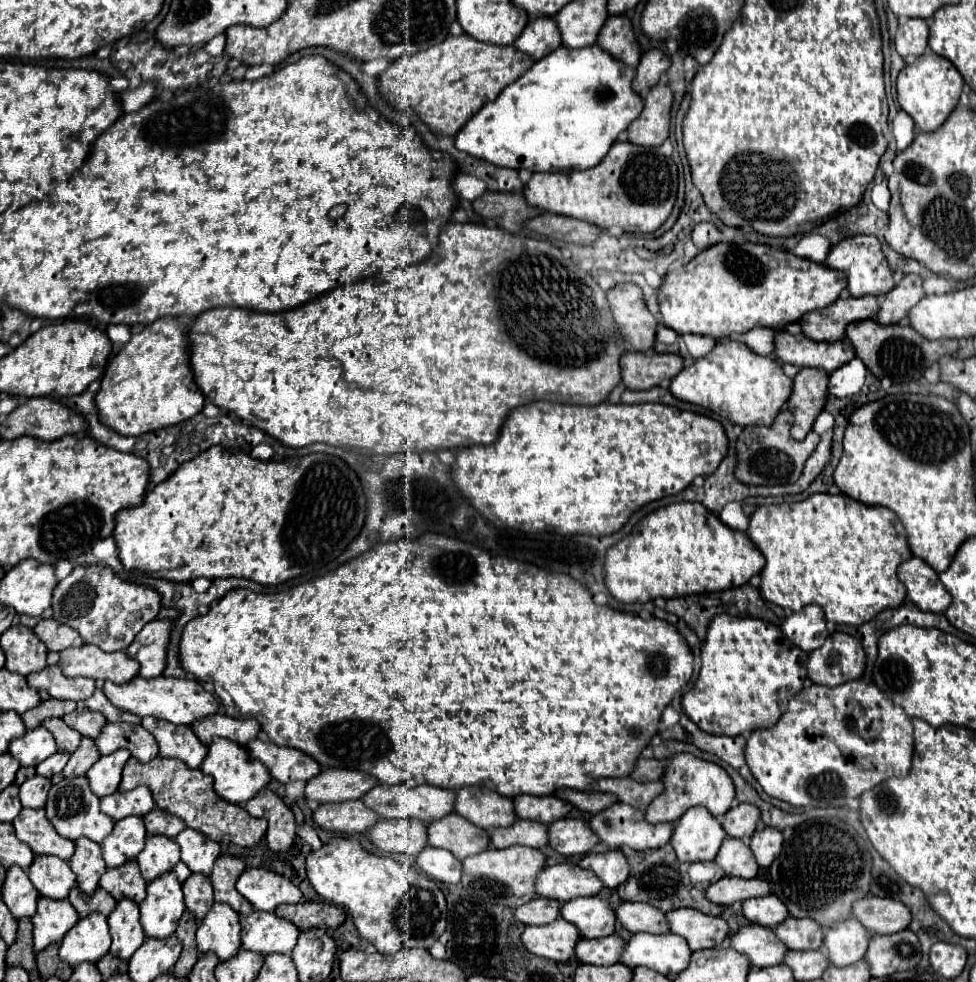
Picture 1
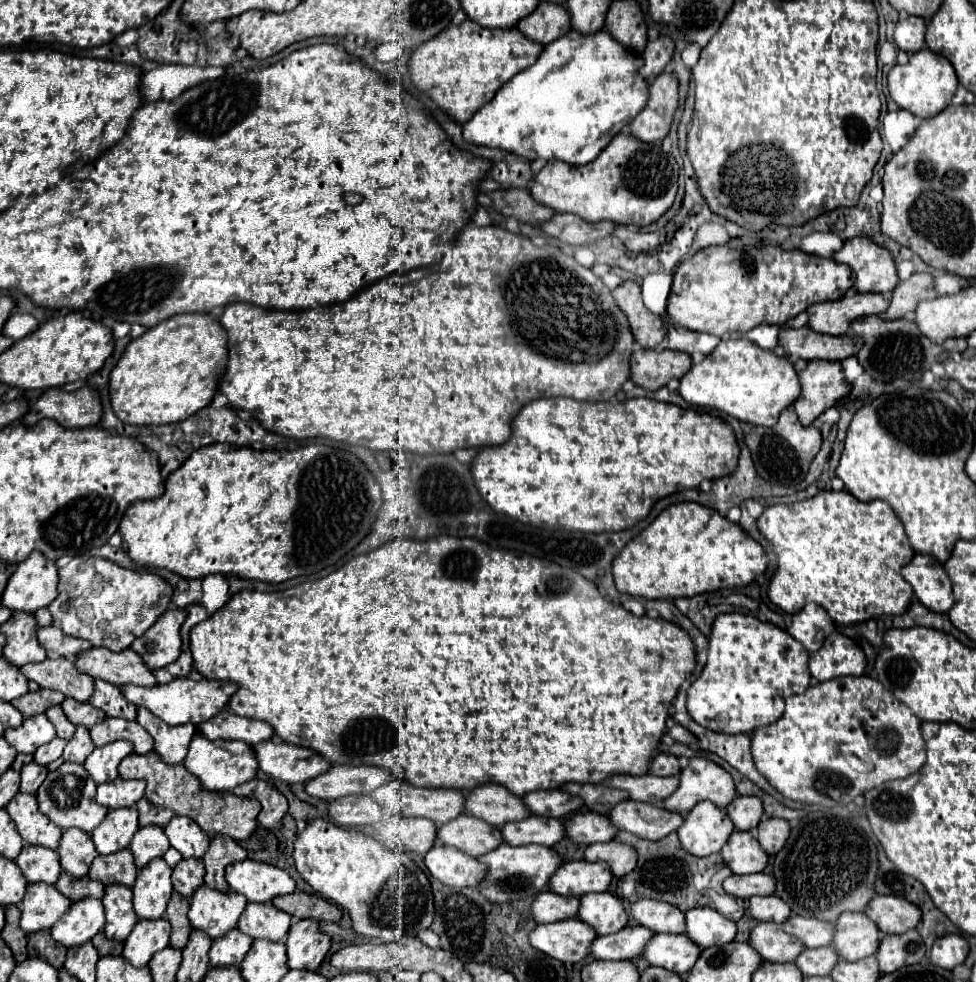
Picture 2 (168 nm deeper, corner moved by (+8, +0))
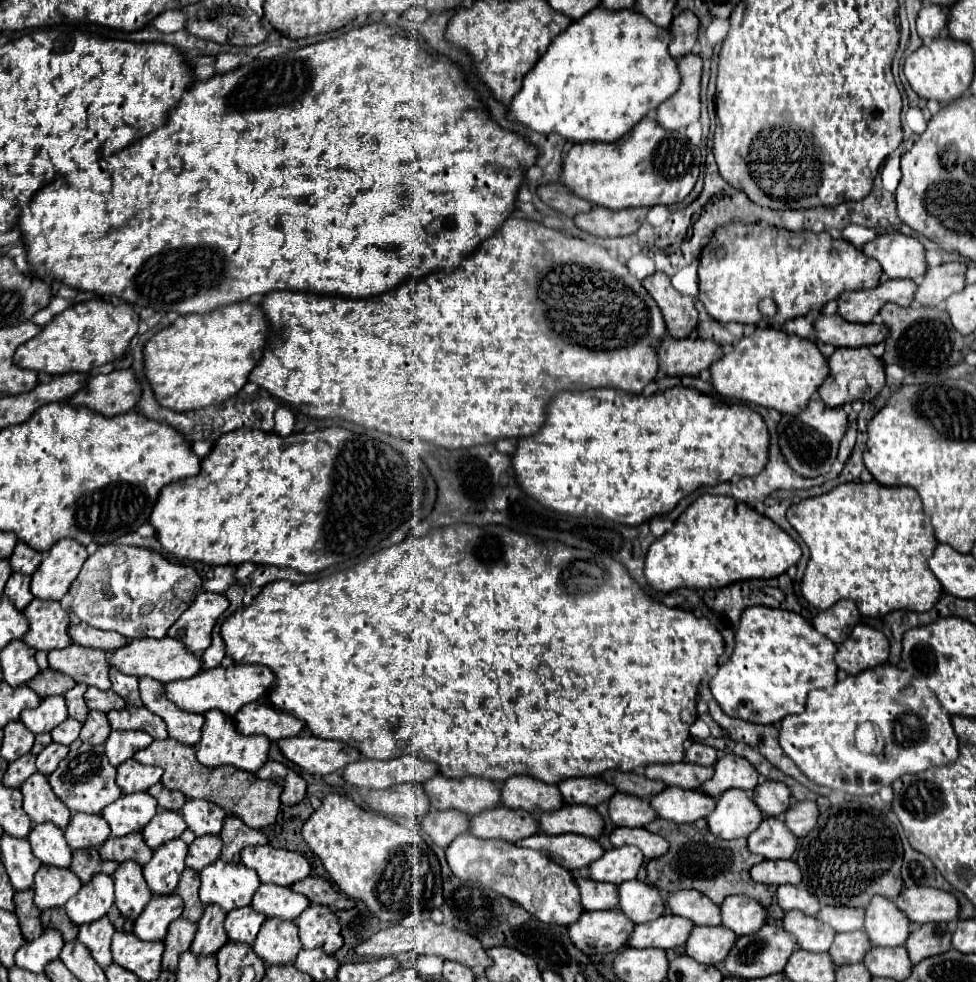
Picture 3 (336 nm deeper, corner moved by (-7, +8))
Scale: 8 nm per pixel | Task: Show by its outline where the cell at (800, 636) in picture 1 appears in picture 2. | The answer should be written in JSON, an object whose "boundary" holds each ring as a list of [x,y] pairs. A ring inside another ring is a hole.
{"boundary":[[[807,603],[801,613],[793,615],[793,621],[787,631],[791,637],[801,641],[809,653],[815,653],[831,635],[831,625],[835,631],[835,623],[829,619],[829,613],[823,607]]]}

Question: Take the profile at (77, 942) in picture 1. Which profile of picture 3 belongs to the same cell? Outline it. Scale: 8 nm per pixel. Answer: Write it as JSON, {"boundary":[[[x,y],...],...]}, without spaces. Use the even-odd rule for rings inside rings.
{"boundary":[[[94,875],[90,883],[72,897],[66,905],[66,913],[74,925],[88,925],[108,915],[114,905],[114,883],[110,875]]]}

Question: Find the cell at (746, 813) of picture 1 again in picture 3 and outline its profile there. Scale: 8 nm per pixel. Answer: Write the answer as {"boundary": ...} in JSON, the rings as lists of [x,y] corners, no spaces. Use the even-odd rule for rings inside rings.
{"boundary":[[[764,781],[760,783],[754,793],[752,801],[760,807],[760,811],[768,817],[782,815],[790,805],[790,791],[784,783],[778,781]]]}

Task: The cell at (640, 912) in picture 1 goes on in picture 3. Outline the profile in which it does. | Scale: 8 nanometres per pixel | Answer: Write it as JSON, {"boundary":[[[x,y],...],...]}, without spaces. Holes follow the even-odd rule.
{"boundary":[[[680,891],[666,895],[666,909],[690,919],[694,925],[720,925],[720,909],[700,891]]]}

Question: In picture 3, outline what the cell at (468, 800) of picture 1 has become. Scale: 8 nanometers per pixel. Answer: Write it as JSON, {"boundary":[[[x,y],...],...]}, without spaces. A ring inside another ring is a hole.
{"boundary":[[[528,775],[506,779],[500,793],[500,805],[508,809],[524,809],[534,817],[544,811],[556,811],[564,805],[556,785],[542,783]]]}

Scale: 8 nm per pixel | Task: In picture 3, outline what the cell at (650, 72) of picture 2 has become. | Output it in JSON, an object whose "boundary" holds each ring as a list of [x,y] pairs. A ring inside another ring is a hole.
{"boundary":[[[682,11],[678,17],[672,19],[670,33],[672,33],[672,43],[668,47],[670,55],[674,59],[688,55],[698,37],[698,17],[692,11]]]}

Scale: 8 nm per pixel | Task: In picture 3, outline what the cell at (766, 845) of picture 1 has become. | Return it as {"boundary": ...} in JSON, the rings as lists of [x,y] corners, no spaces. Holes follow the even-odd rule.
{"boundary":[[[794,803],[788,807],[788,811],[782,815],[786,827],[796,835],[796,837],[806,837],[806,833],[816,825],[818,819],[818,807],[814,803]]]}

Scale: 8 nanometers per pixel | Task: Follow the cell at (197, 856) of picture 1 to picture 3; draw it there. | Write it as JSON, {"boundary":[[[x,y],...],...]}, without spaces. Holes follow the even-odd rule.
{"boundary":[[[198,799],[186,801],[186,805],[182,809],[182,817],[184,817],[188,829],[196,837],[220,835],[222,825],[224,825],[224,815],[226,813],[222,811],[222,807],[208,803],[208,801],[198,801]]]}

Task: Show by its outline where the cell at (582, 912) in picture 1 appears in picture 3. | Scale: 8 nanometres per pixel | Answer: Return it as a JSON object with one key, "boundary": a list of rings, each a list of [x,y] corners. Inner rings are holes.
{"boundary":[[[636,879],[618,885],[618,899],[618,909],[632,923],[654,921],[664,911],[664,899],[660,897],[660,891]]]}

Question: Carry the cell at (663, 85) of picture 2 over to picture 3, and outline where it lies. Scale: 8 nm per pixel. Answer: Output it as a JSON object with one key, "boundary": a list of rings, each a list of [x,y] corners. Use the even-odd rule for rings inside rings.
{"boundary":[[[688,53],[678,59],[682,83],[678,91],[656,109],[656,121],[668,131],[680,131],[700,117],[700,75],[702,59]]]}

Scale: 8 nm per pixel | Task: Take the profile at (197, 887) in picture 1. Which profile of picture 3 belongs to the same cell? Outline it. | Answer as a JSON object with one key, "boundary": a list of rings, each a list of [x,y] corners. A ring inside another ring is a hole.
{"boundary":[[[204,835],[204,837],[196,837],[194,843],[188,847],[188,855],[186,855],[186,867],[194,869],[194,871],[202,871],[204,867],[212,865],[218,855],[220,855],[220,847],[222,847],[222,839],[218,835]]]}

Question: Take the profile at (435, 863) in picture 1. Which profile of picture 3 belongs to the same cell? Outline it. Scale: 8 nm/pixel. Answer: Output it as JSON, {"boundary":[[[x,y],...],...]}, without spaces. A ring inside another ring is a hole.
{"boundary":[[[462,833],[446,849],[446,861],[456,877],[472,883],[480,881],[484,887],[494,887],[496,893],[518,901],[528,913],[532,913],[544,923],[570,925],[584,911],[580,905],[578,887],[570,871],[562,869],[560,865],[550,861],[544,853],[538,853],[534,849],[522,849],[512,843],[508,845],[506,841],[494,841],[494,839],[484,841],[474,837],[472,833]]]}

